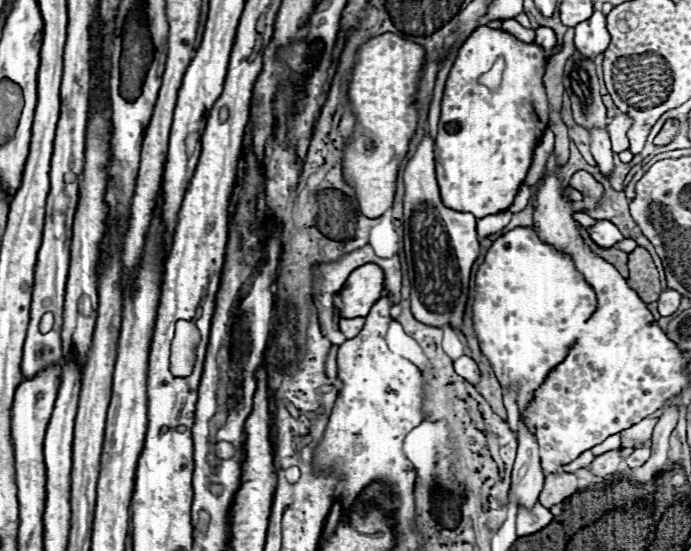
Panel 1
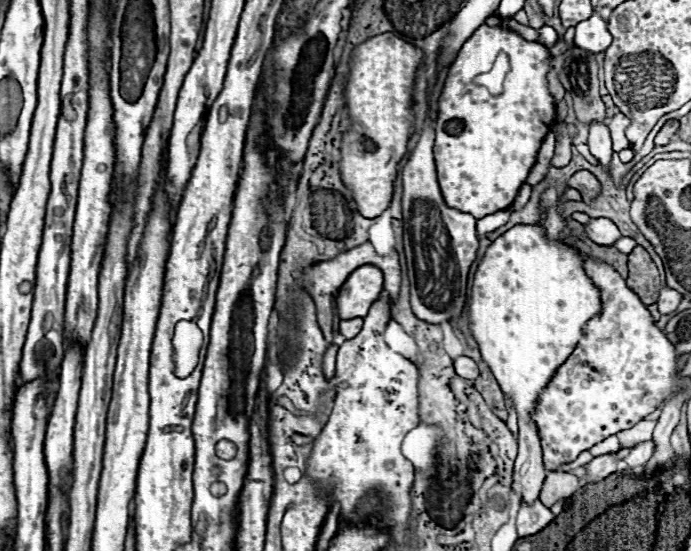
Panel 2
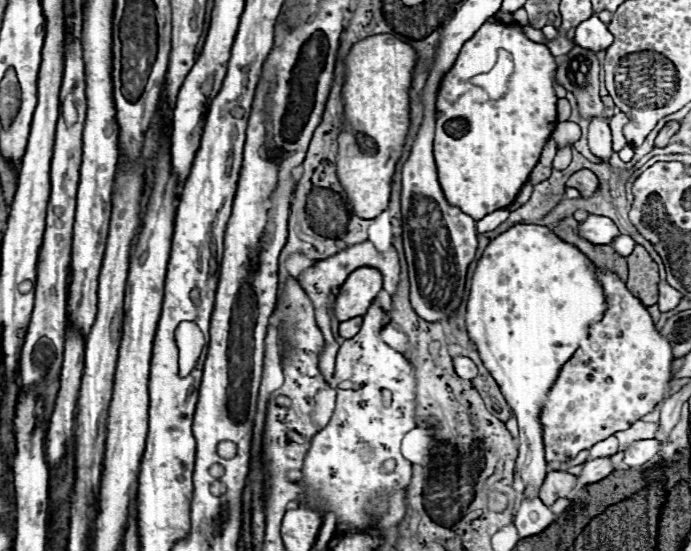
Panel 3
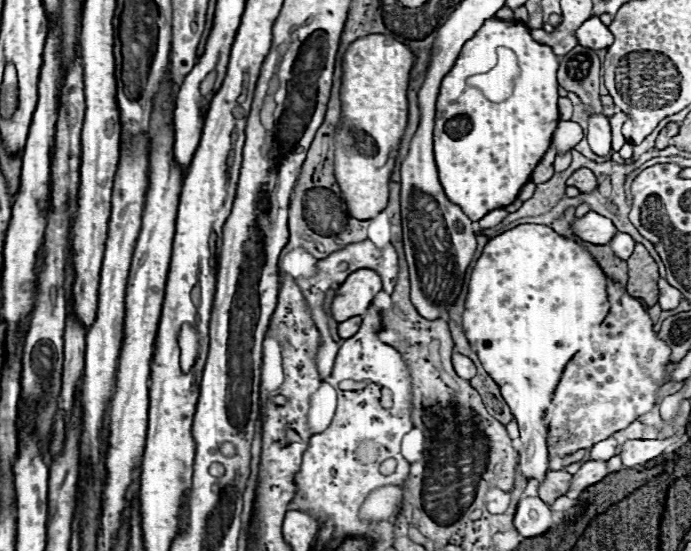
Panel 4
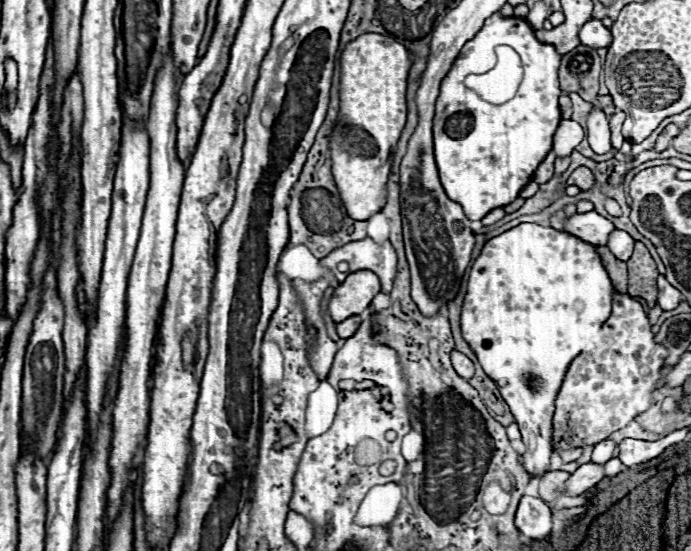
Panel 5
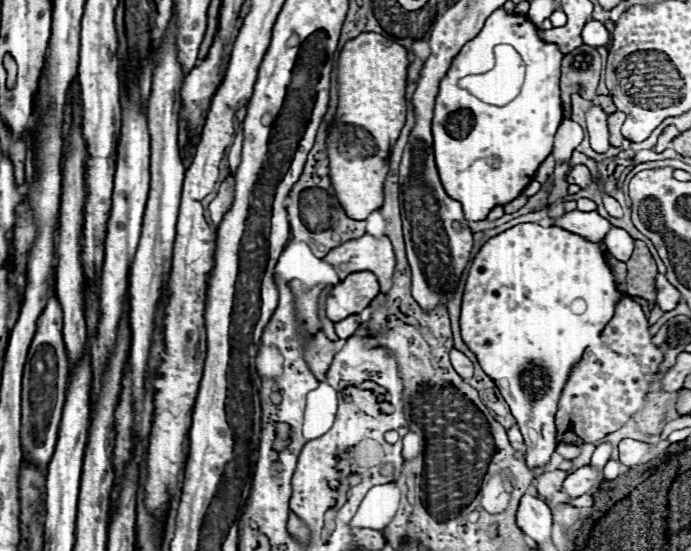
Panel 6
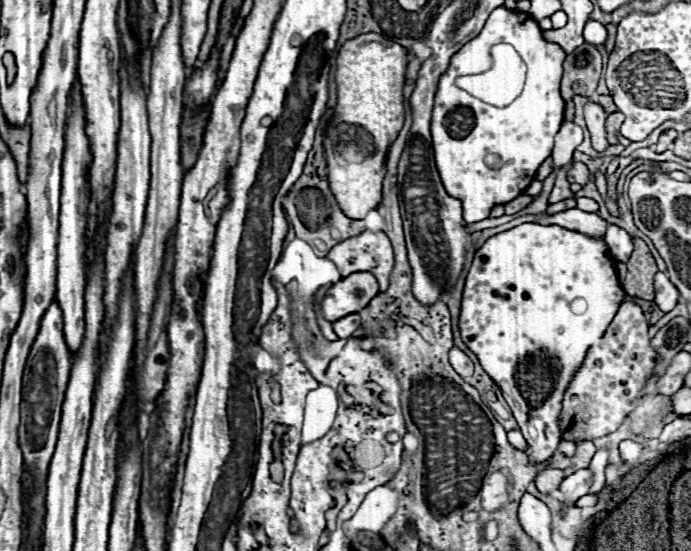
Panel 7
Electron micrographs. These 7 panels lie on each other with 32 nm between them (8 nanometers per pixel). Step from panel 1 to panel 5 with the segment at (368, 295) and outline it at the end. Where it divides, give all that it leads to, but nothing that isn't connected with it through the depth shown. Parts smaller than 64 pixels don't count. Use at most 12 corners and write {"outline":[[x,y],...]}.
{"outline":[[370,270],[352,272],[334,288],[328,314],[340,338],[358,330],[378,292]]}

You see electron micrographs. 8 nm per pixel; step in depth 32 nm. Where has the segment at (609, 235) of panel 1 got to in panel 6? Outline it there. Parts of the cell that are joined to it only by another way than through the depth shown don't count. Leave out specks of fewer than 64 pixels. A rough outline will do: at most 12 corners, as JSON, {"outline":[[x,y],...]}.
{"outline":[[580,210],[558,216],[568,232],[602,242],[612,226],[598,212]]}

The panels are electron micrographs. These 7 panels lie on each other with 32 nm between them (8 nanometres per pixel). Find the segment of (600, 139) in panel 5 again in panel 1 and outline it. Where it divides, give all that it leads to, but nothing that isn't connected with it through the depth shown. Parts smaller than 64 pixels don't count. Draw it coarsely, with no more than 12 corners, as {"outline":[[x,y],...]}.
{"outline":[[606,128],[590,130],[590,152],[602,174],[614,170]]}

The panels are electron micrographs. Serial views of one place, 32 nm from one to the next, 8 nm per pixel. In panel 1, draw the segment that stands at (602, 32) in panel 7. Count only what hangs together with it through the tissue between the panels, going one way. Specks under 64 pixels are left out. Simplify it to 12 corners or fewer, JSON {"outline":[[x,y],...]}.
{"outline":[[600,10],[576,26],[574,44],[586,58],[608,48]]}

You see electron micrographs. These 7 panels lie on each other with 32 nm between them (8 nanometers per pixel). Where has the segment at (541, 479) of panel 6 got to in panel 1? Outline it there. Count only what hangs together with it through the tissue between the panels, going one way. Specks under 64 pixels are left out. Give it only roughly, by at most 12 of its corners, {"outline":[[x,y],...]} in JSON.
{"outline":[[548,474],[540,504],[552,508],[574,492],[574,474]]}

